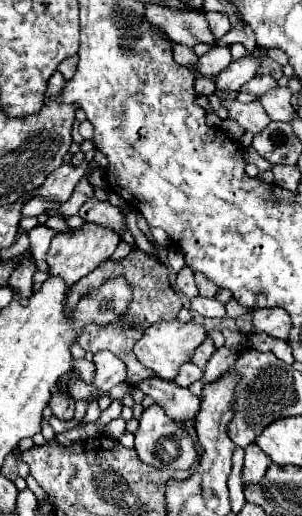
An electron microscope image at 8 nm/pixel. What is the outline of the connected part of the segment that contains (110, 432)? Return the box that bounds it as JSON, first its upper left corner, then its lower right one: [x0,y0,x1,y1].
[103,418,125,440]

